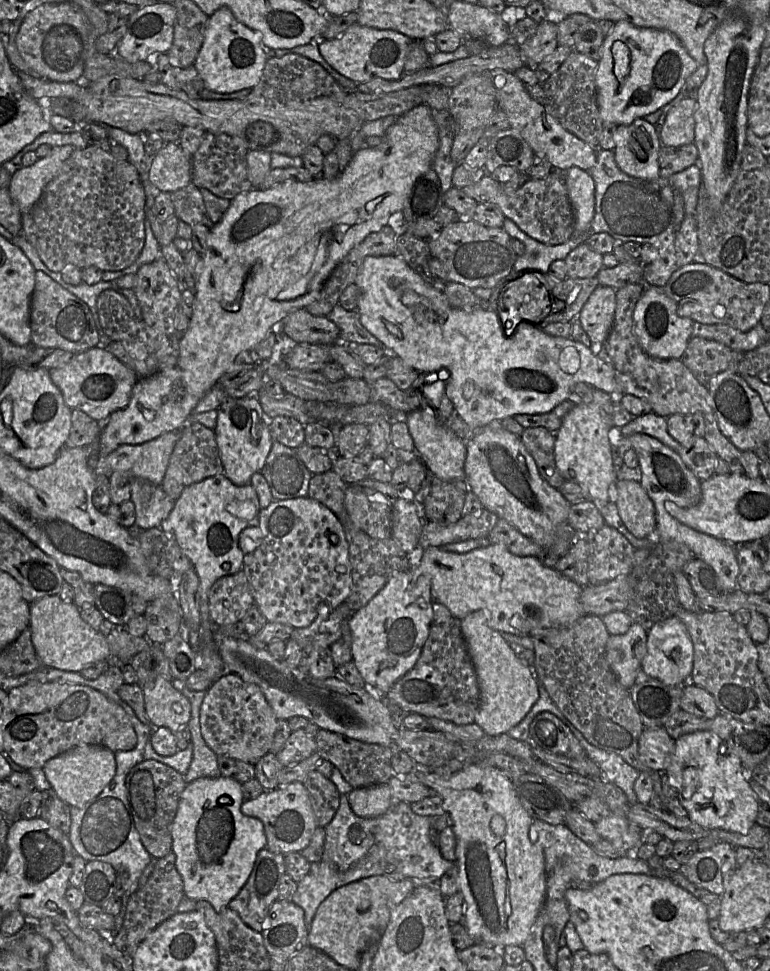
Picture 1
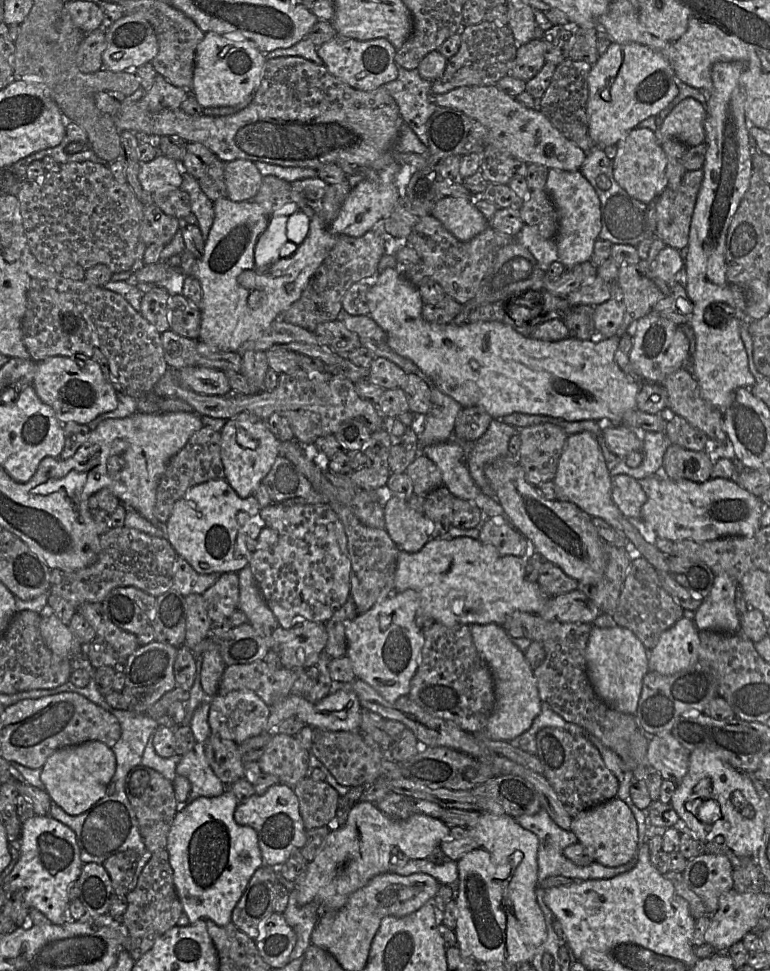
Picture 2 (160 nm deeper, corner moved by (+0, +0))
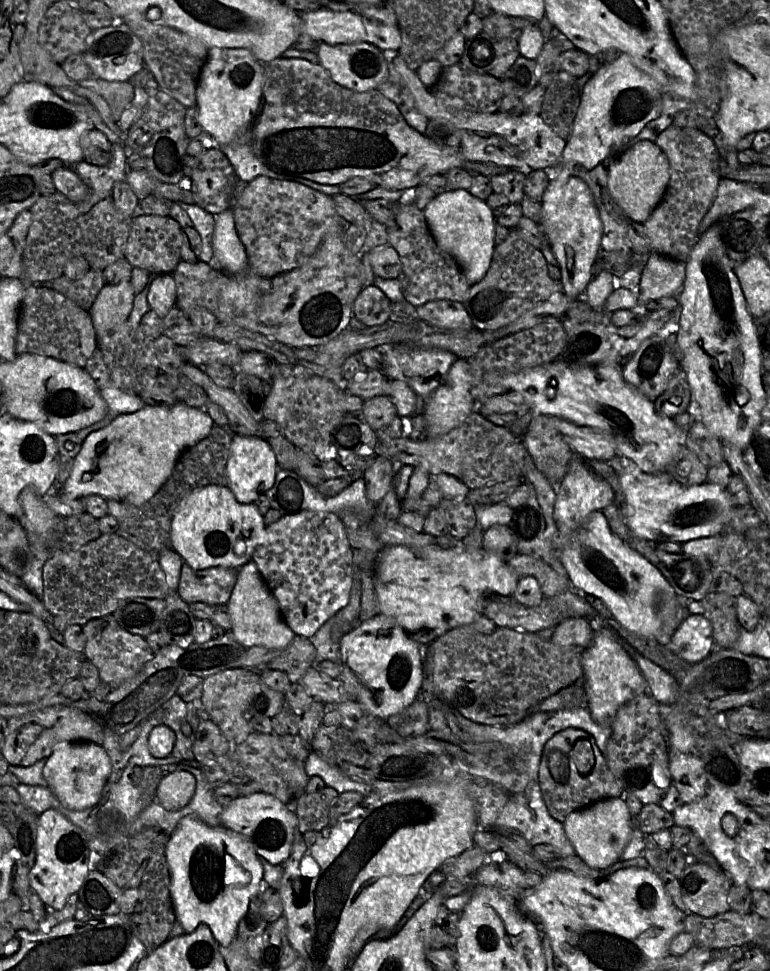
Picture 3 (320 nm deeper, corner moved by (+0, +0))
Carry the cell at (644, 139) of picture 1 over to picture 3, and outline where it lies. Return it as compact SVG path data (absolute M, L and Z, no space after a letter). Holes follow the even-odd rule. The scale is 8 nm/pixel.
M641 140L624 151L615 165L611 165L608 175L608 187L616 204L634 222L644 225L654 209L661 202L670 180L669 162L664 152L655 142Z

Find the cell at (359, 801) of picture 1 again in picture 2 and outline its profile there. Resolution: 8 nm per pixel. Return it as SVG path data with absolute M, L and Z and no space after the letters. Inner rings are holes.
M358 801L350 807L345 824L329 832L315 858L293 882L297 901L300 905L318 901L322 905L322 914L339 910L352 893L374 876L393 873L401 862L428 858L449 832L450 826L439 818L413 814L405 819L393 819L379 810L375 803Z

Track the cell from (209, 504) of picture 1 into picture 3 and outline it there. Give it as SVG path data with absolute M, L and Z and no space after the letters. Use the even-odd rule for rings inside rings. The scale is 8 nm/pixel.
M207 486L191 492L179 505L171 525L171 548L194 570L211 567L240 569L251 561L252 551L266 542L265 526L264 516L255 503L239 503L228 486Z

